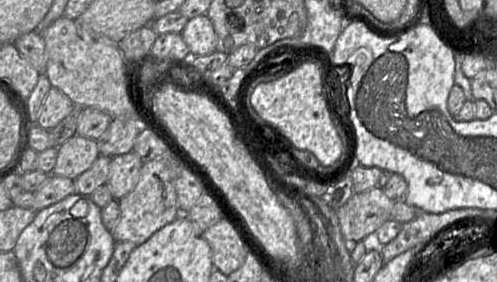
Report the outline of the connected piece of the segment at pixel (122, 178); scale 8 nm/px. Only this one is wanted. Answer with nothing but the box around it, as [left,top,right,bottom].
[106,150,143,200]

